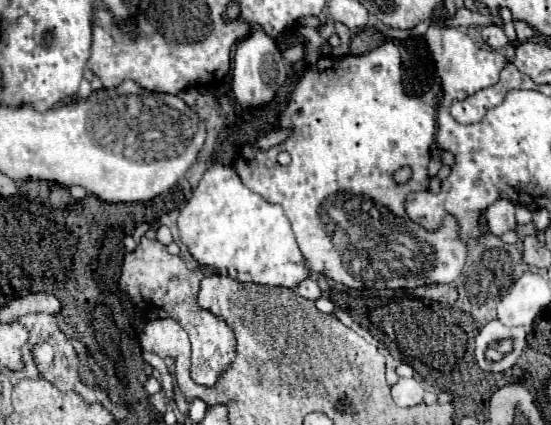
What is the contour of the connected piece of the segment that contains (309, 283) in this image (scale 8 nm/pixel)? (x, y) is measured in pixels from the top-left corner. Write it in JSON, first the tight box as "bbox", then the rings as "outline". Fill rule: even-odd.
{"bbox":[296,280,322,300],"outline":[[[306,280],[306,282],[302,282],[302,286],[298,286],[296,288],[296,292],[300,294],[300,296],[304,296],[304,298],[308,298],[308,300],[318,300],[320,296],[322,296],[322,290],[320,290],[320,286],[314,282],[314,280]]]}

